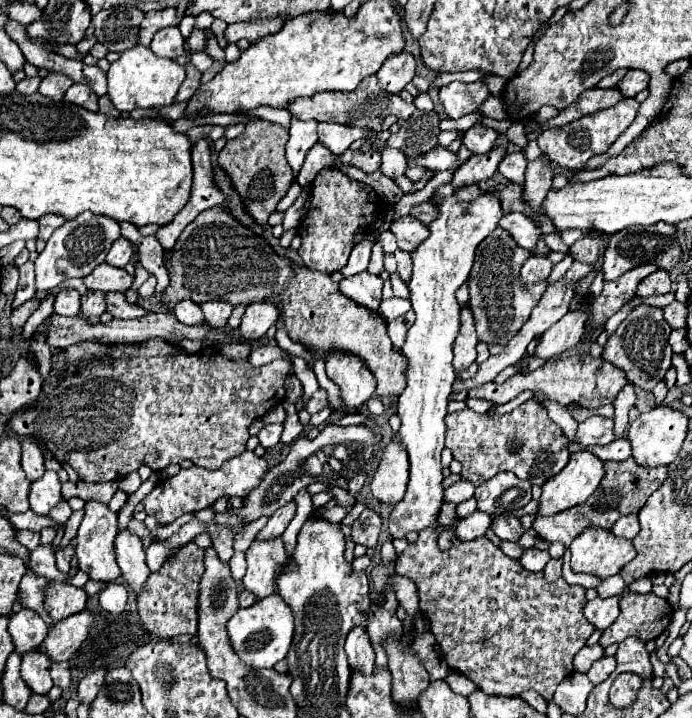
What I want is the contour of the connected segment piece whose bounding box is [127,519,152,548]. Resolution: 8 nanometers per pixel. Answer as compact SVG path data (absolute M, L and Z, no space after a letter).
M131 519L127 527L133 535L136 535L142 540L143 548L149 547L152 543L152 535L143 522L137 521L136 519Z

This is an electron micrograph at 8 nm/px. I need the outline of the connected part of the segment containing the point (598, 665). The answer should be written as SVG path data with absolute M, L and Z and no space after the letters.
M603 657L601 661L595 661L595 663L593 663L593 667L591 667L591 671L587 673L587 677L591 679L593 685L599 685L599 683L603 683L603 681L613 673L615 665L617 665L615 657Z

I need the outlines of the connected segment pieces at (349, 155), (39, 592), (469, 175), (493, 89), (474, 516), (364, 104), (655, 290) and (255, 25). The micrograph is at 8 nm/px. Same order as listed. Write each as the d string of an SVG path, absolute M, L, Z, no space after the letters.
M347 149L339 161L345 161L345 165L353 165L365 173L373 173L381 167L381 155L377 151L351 151Z
M27 569L21 585L19 585L19 603L27 609L35 609L35 613L39 613L41 618L52 628L54 621L51 619L47 611L43 609L43 599L45 599L45 587L47 587L49 579L37 577L33 571Z
M495 147L493 151L489 151L485 155L473 155L467 163L463 163L455 171L453 185L463 187L463 185L483 183L483 181L491 179L491 175L497 171L497 165L503 157L505 157L505 149L501 149L501 147Z
M490 75L483 78L490 93L496 96L501 96L507 84L507 80L498 75Z
M475 511L471 513L469 517L463 517L457 521L457 527L455 527L455 533L461 541L471 541L471 539L477 539L477 537L483 537L485 531L489 529L491 525L491 517L483 511Z
M357 87L357 91L351 91L351 93L325 91L325 93L313 95L313 97L293 99L293 103L289 103L287 111L291 113L291 117L303 119L303 121L313 119L317 123L327 121L327 123L343 123L343 125L351 125L351 127L369 127L373 131L381 131L381 123L387 115L397 115L399 119L407 119L415 111L415 105L405 103L399 95L385 93L383 89L375 89L375 91L367 93L365 89Z
M657 269L653 275L645 277L641 281L641 287L637 287L637 295L639 297L649 297L649 295L665 295L671 289L671 281L669 281L669 273L663 269Z
M281 17L261 19L261 21L253 21L253 23L233 23L231 27L227 27L225 37L233 43L239 39L247 39L253 45L259 39L263 39L267 35L275 35L277 31L281 31L283 23L285 23L285 19L281 19Z

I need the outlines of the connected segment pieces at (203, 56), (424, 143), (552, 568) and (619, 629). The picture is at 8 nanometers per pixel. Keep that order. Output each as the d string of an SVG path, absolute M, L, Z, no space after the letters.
M205 52L191 54L190 61L195 68L201 72L204 72L214 64L213 59Z
M415 111L395 133L389 137L389 147L399 149L405 157L415 159L421 157L433 147L437 147L437 137L441 133L439 129L439 115L435 111Z
M551 559L551 561L545 565L545 569L543 569L545 579L547 579L547 581L559 579L559 577L561 577L561 565L563 565L561 559Z
M625 593L621 595L621 615L607 627L599 639L601 647L621 643L627 637L639 637L641 641L657 639L671 621L671 605L653 593Z

